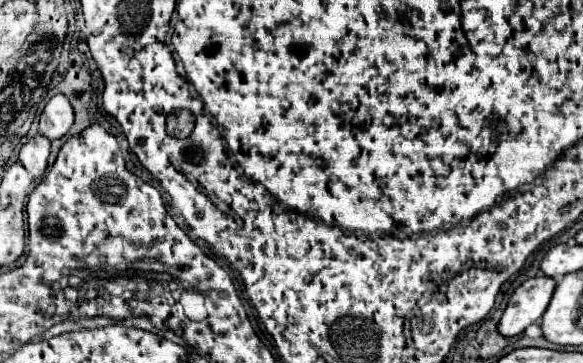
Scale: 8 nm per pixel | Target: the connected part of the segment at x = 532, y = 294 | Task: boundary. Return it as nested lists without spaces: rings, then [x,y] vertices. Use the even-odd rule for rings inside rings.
[[[533,277],[521,283],[511,299],[507,309],[501,315],[501,321],[497,325],[499,335],[503,337],[515,337],[525,331],[531,323],[537,323],[541,319],[541,313],[545,313],[551,295],[555,289],[555,281],[549,277]]]

